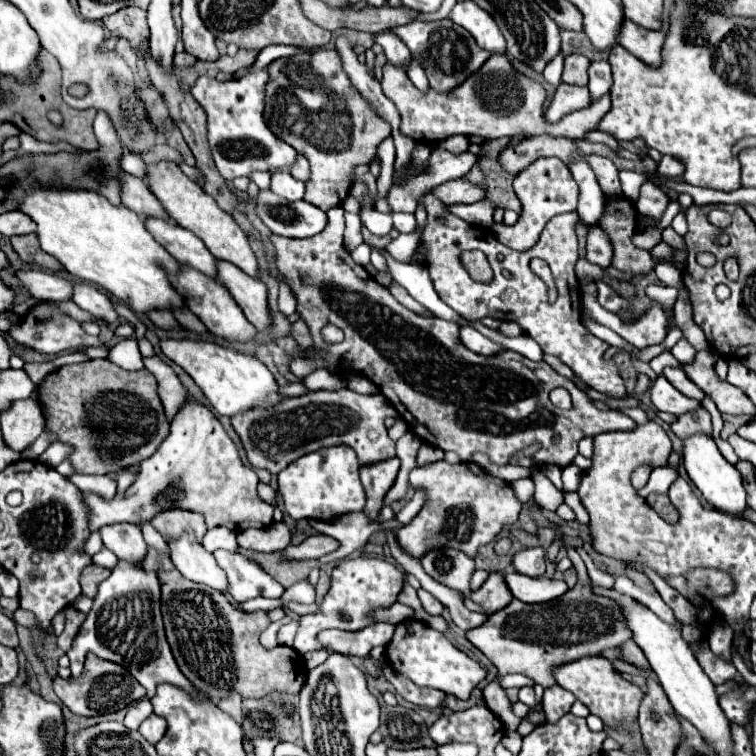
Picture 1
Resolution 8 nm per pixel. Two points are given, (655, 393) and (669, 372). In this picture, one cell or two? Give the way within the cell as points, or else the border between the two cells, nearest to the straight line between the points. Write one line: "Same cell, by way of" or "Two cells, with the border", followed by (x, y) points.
Two cells, with the border (662, 374), (678, 391), (680, 391), (680, 393), (682, 393), (682, 395), (686, 395), (686, 397), (689, 397), (690, 399), (695, 399), (699, 402)

